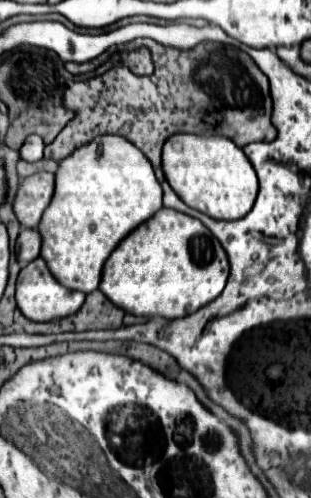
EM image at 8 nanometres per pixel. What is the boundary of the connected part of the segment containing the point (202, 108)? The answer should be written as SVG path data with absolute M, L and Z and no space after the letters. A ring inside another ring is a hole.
M133 40L123 46L147 46L153 56L155 72L151 76L137 76L131 70L117 66L103 76L85 82L69 80L65 86L63 106L75 112L75 118L49 146L45 146L45 158L63 160L75 148L87 144L99 134L121 134L149 158L157 180L163 182L161 148L173 134L227 136L239 148L251 142L271 142L273 124L269 80L243 50L215 42L199 44L187 52L165 48L155 40Z

